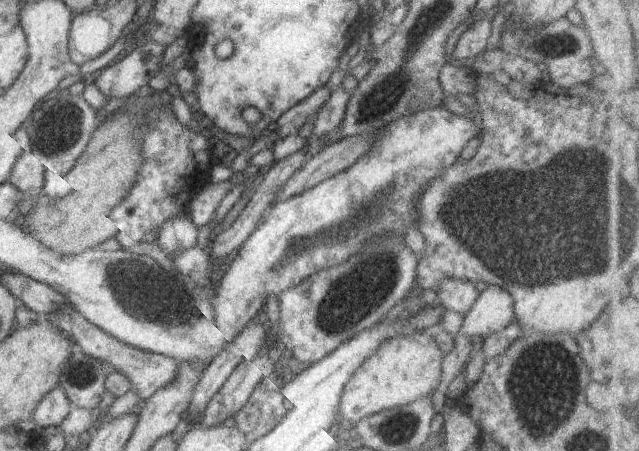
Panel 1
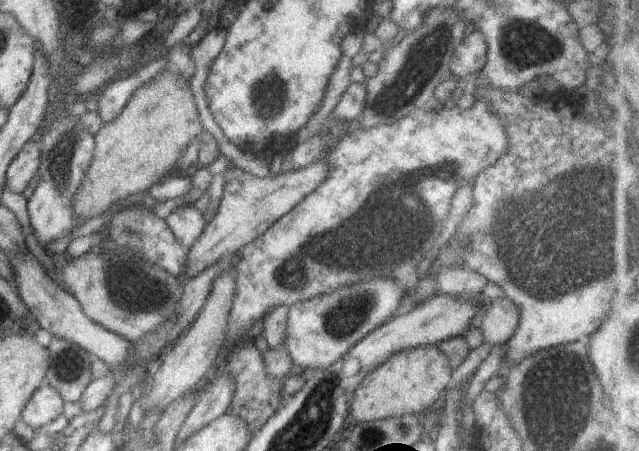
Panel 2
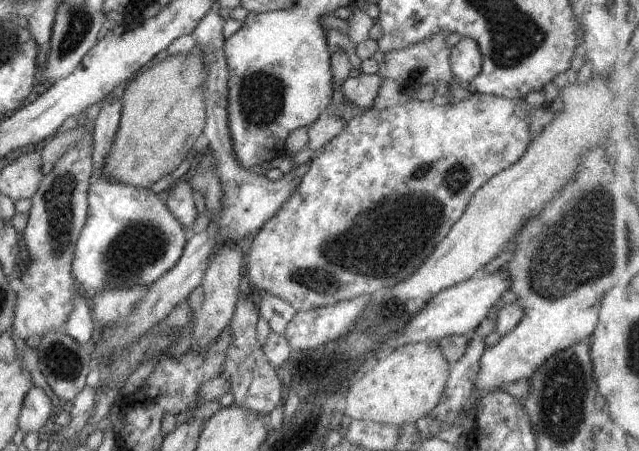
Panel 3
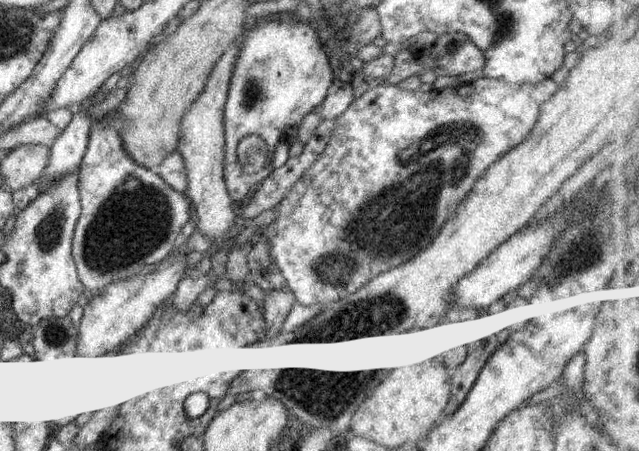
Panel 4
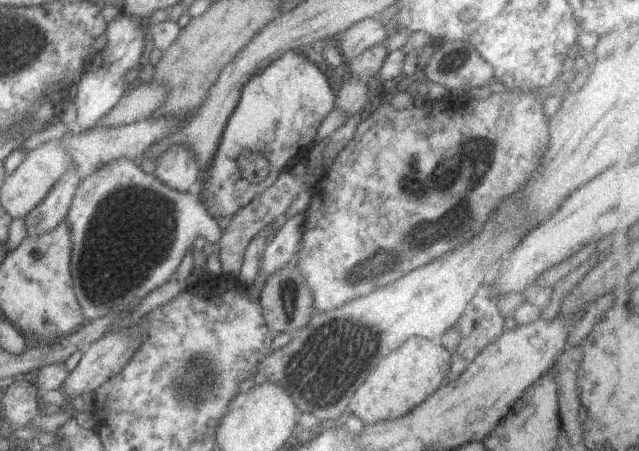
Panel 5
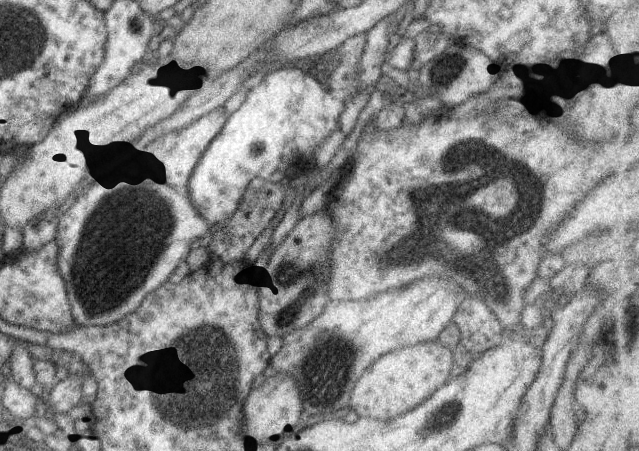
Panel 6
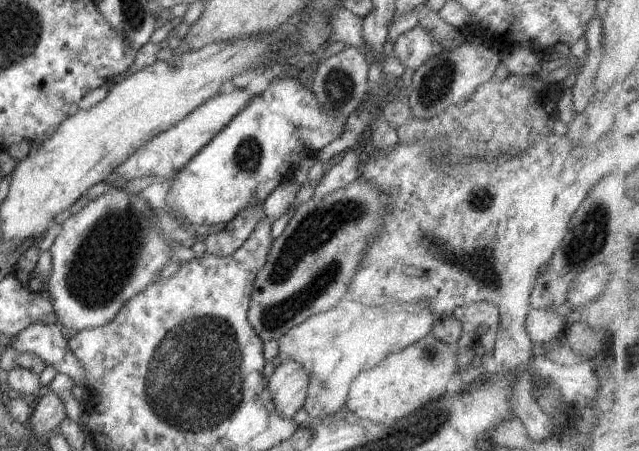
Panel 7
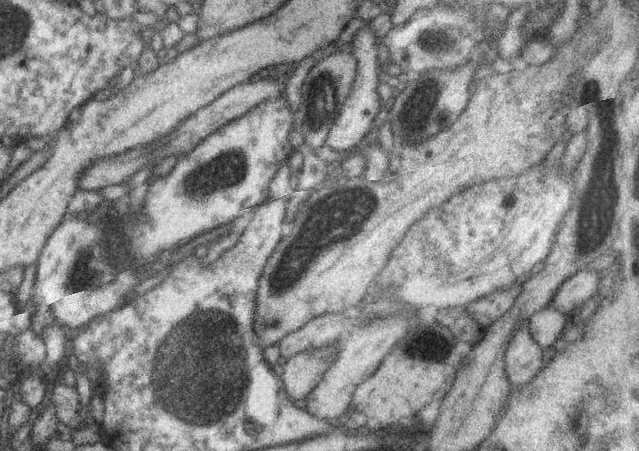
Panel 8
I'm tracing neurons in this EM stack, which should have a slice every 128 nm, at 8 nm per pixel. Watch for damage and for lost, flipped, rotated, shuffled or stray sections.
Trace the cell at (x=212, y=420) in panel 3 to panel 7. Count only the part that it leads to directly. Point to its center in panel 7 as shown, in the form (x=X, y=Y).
(x=289, y=386)

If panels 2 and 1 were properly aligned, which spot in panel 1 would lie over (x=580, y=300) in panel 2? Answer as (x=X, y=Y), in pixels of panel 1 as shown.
(x=573, y=294)

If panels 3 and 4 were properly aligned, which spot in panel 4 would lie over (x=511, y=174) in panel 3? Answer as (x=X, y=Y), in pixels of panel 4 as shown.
(x=508, y=156)

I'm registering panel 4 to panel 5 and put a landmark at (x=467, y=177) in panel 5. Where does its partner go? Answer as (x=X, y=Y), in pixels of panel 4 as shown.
(x=463, y=156)

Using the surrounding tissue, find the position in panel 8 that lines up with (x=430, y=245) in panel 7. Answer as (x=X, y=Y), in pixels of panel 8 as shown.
(x=437, y=242)

